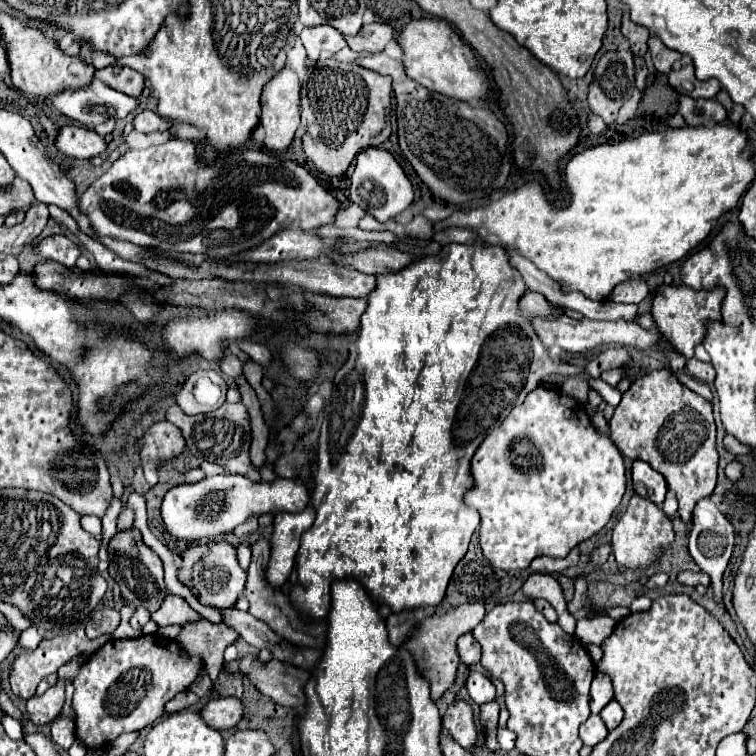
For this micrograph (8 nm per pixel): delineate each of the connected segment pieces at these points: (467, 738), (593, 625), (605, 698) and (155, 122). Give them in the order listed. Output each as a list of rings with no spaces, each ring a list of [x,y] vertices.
[[[454,702],[450,704],[448,712],[442,718],[442,728],[454,736],[454,740],[462,748],[470,748],[476,742],[476,726],[472,708],[466,702]]]
[[[598,614],[592,618],[582,618],[576,624],[576,634],[582,644],[600,644],[614,630],[614,620],[608,614]]]
[[[596,672],[594,680],[592,680],[592,688],[590,688],[590,710],[592,714],[600,714],[600,710],[612,700],[614,692],[612,692],[612,684],[610,678],[602,672]]]
[[[144,110],[144,112],[140,112],[140,114],[134,118],[134,130],[144,132],[144,134],[158,132],[158,130],[162,130],[164,126],[166,126],[164,120],[162,120],[156,112],[152,112],[152,110]]]

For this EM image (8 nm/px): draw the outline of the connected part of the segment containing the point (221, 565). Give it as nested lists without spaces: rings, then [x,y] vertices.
[[[200,542],[192,544],[182,554],[182,566],[178,570],[178,578],[188,588],[192,588],[192,592],[198,596],[202,604],[214,608],[230,608],[244,590],[246,572],[238,566],[236,550],[228,542]]]

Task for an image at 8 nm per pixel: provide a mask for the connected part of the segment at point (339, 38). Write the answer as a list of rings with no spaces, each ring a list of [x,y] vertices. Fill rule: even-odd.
[[[314,26],[314,28],[302,28],[300,40],[308,52],[308,58],[318,60],[322,52],[338,52],[346,46],[344,36],[330,26]]]

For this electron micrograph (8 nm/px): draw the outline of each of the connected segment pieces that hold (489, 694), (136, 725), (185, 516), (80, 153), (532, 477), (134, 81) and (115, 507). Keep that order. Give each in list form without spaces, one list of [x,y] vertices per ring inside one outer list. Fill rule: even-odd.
[[[470,672],[468,680],[466,680],[466,688],[468,688],[468,694],[470,698],[480,706],[480,704],[486,704],[486,702],[492,702],[496,698],[496,688],[492,684],[492,680],[484,674],[484,672]]]
[[[142,634],[138,638],[110,640],[100,650],[96,650],[86,666],[74,678],[74,698],[72,708],[76,712],[76,736],[86,748],[106,746],[122,732],[136,732],[148,724],[154,724],[164,714],[164,704],[172,700],[178,692],[190,688],[190,684],[202,672],[202,656],[190,656],[182,644],[176,640],[162,638],[158,634]]]
[[[216,474],[196,484],[180,484],[166,492],[162,500],[162,520],[170,536],[178,540],[208,540],[230,534],[236,526],[244,524],[252,516],[278,514],[278,512],[302,512],[310,500],[310,480],[276,478],[272,482],[252,482],[242,474]]]
[[[62,126],[54,144],[58,152],[68,158],[92,158],[106,150],[104,138],[84,126]]]
[[[540,386],[532,390],[524,404],[516,406],[508,418],[482,440],[472,458],[470,472],[474,488],[466,492],[464,502],[480,512],[482,554],[494,568],[500,570],[528,568],[536,556],[568,556],[574,546],[606,526],[626,488],[622,454],[608,434],[600,434],[592,426],[584,404],[562,392]]]
[[[114,66],[96,70],[96,78],[100,78],[110,88],[120,90],[128,96],[136,96],[136,98],[142,94],[142,88],[144,88],[144,76],[126,66],[120,66],[118,70],[114,70]]]
[[[114,498],[112,504],[110,504],[110,508],[108,508],[108,512],[102,518],[102,540],[100,540],[100,544],[102,544],[104,550],[110,544],[110,536],[116,534],[116,518],[118,518],[120,510],[122,510],[122,500]]]

